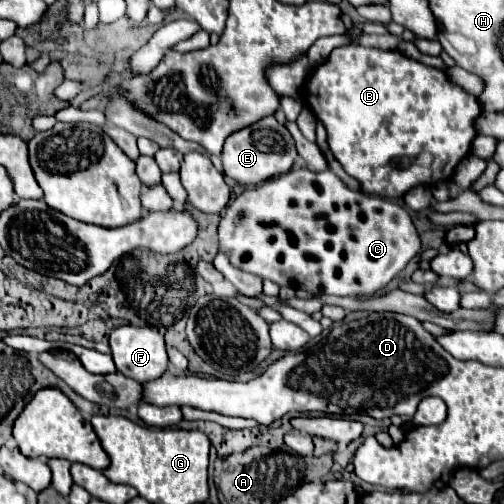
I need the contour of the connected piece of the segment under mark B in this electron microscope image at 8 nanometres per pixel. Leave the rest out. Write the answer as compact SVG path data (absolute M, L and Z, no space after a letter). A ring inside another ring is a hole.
M355 44L335 48L321 66L313 68L311 76L305 80L303 98L313 116L323 122L333 156L343 170L359 182L361 192L389 200L403 198L415 186L435 186L441 180L449 180L455 166L469 154L477 136L475 122L481 116L479 100L461 86L449 82L443 70L425 66L399 50ZM421 154L429 154L431 164L419 164Z

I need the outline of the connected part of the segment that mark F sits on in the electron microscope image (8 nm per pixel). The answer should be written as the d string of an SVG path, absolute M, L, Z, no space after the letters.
M119 326L109 336L115 366L135 382L149 382L167 372L167 352L161 334L153 328Z

